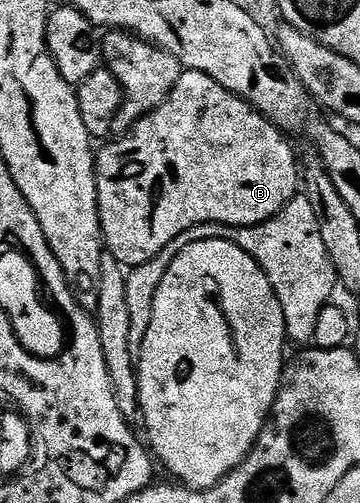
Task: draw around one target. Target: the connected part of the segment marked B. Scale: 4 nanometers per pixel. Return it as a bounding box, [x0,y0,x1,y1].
[97,70,300,269]

